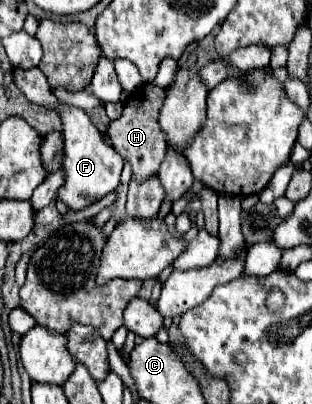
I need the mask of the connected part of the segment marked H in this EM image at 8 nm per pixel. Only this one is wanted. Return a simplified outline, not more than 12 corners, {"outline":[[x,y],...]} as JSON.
{"outline":[[141,84],[107,126],[133,178],[159,170],[167,140],[159,128],[165,88]]}

